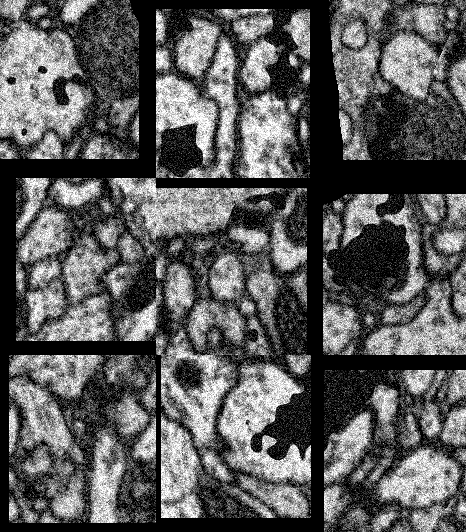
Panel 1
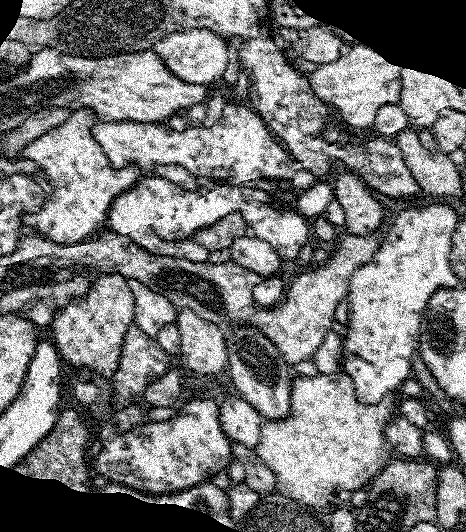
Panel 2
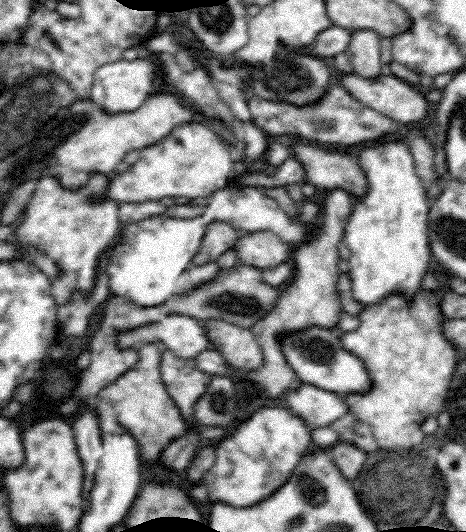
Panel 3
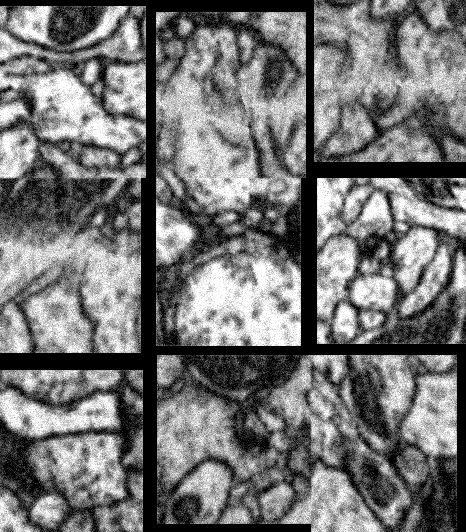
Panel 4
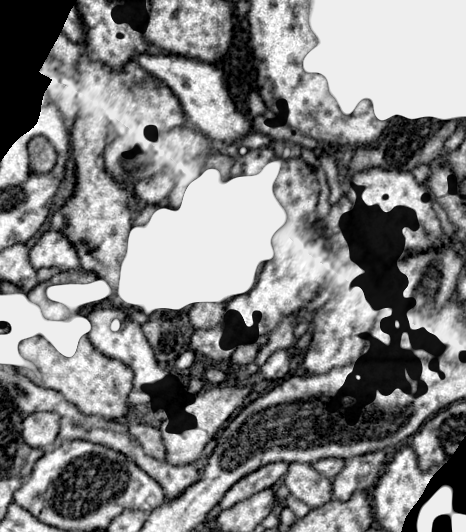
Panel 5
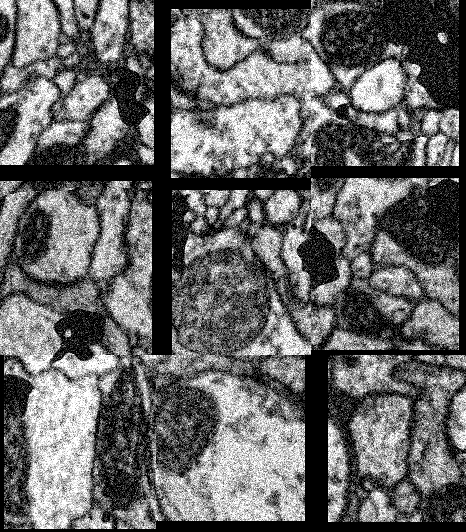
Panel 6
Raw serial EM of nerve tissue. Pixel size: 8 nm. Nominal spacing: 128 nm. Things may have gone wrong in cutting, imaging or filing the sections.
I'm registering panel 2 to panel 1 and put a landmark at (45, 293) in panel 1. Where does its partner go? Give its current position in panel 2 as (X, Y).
(148, 314)

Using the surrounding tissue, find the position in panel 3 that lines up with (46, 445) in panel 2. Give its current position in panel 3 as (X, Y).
(141, 508)

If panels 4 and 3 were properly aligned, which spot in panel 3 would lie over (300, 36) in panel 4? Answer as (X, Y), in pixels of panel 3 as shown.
(295, 330)

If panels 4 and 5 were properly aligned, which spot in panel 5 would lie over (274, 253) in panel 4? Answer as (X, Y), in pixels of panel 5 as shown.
(277, 79)

